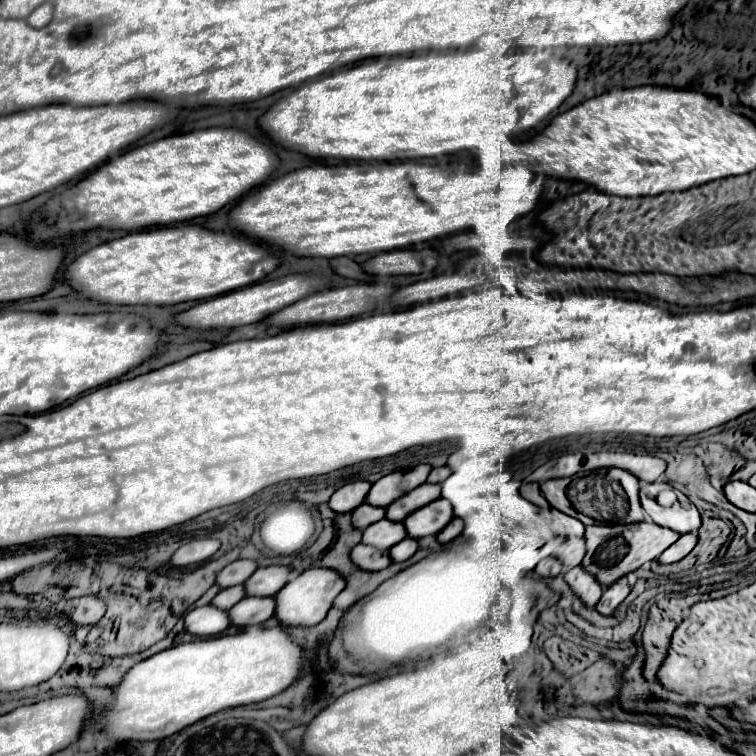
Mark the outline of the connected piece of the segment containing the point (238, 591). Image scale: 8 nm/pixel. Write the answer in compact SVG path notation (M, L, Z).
M232 586L232 588L224 588L220 590L214 598L212 598L212 606L222 608L222 610L230 610L236 602L240 602L244 598L244 586Z

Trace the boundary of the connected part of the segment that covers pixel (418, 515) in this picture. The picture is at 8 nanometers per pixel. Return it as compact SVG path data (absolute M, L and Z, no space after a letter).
M438 498L432 504L426 504L424 508L412 512L404 520L404 528L410 538L418 540L424 536L436 536L450 520L452 520L452 504L444 498Z

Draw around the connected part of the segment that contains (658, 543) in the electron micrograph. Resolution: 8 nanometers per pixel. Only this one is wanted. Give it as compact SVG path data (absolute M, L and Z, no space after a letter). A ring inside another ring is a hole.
M638 522L638 524L616 524L616 526L586 526L586 532L584 532L584 540L586 540L586 556L592 556L588 562L586 562L586 570L590 574L596 576L598 584L602 584L604 588L608 588L610 584L614 584L618 578L622 578L624 574L628 572L634 572L636 568L640 568L644 562L650 562L650 560L656 560L670 544L674 544L676 540L680 538L678 532L674 530L668 530L668 528L662 528L654 522ZM614 544L614 548L606 550L606 558L604 562L594 562L594 552L598 548L604 548L604 546L610 546ZM608 552L614 552L612 558L608 558Z

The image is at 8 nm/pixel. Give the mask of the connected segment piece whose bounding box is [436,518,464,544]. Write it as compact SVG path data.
M454 518L454 520L436 536L436 540L438 540L440 544L448 544L450 540L454 540L454 538L462 532L462 528L464 528L464 522L462 522L460 518Z

